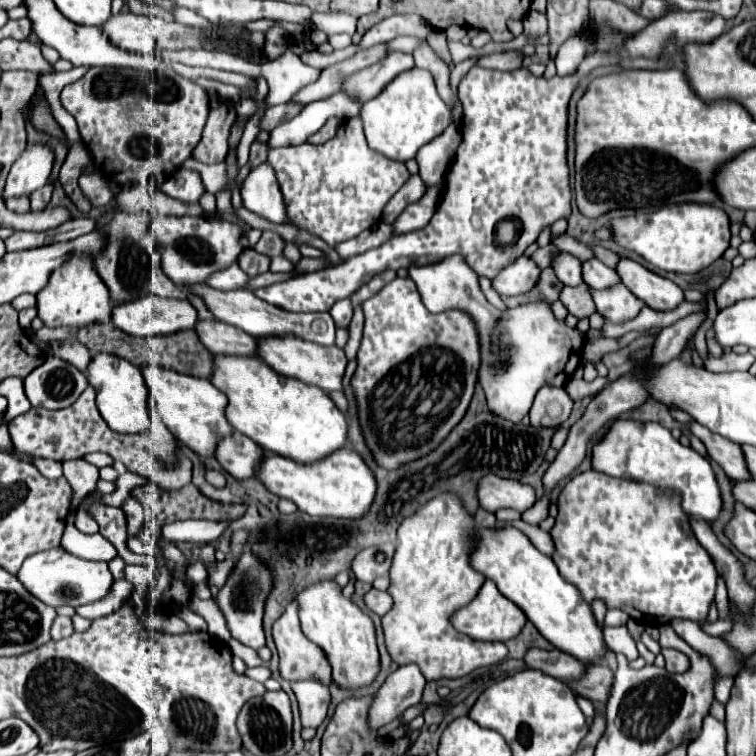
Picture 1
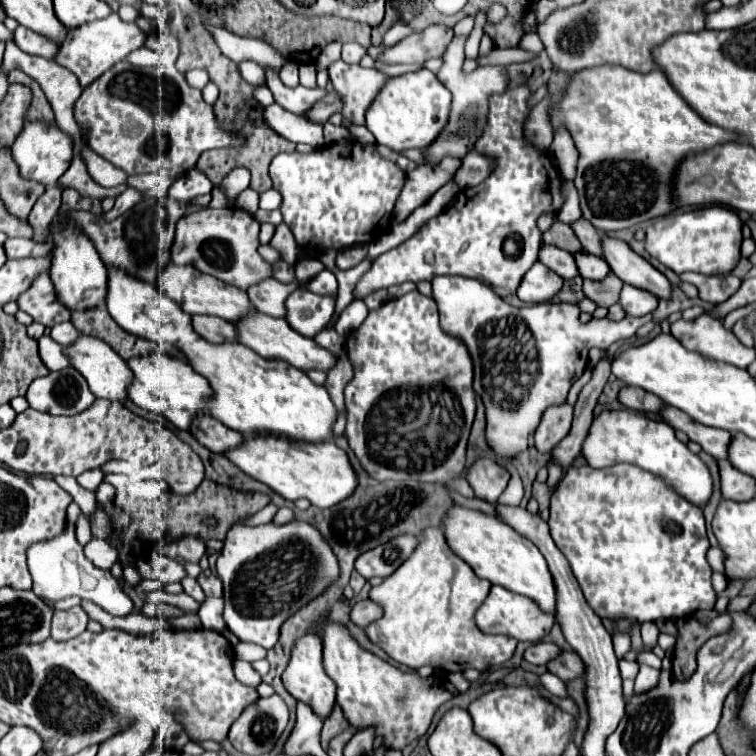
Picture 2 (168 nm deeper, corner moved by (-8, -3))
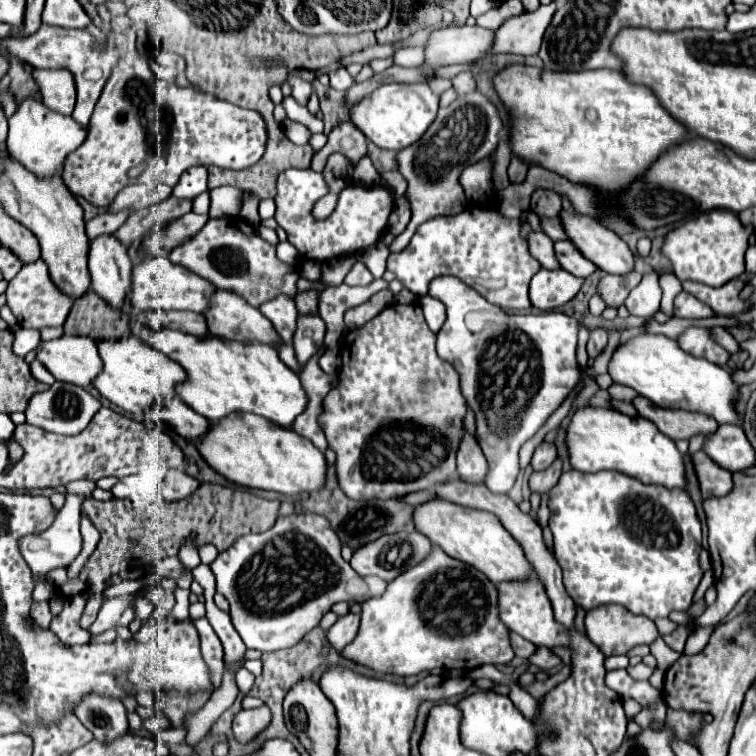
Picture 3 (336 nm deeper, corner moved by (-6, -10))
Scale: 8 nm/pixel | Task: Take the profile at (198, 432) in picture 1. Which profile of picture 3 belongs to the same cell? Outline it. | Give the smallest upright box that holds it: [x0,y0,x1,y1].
[93,336,187,412]

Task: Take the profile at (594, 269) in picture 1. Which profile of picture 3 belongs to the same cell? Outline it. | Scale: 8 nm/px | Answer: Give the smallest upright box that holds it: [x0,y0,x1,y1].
[555,240,597,278]

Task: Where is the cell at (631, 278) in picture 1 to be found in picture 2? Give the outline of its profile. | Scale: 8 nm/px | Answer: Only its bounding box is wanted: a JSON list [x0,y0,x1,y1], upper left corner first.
[601,235,671,299]

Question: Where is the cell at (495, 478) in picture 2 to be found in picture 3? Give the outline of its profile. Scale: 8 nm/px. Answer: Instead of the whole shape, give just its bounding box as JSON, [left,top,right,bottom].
[457,434,489,484]

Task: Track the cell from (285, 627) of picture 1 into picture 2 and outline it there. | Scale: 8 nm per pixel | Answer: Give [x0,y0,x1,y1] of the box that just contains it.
[283,635,335,717]

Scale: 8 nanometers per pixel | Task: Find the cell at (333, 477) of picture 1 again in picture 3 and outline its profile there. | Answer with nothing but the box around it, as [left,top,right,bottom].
[197,414,327,498]

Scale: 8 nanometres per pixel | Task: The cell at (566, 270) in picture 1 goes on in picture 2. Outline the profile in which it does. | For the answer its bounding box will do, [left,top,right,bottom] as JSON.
[539,245,579,279]

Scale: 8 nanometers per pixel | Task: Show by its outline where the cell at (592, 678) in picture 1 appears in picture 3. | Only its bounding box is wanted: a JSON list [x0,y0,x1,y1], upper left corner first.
[529,648,561,670]

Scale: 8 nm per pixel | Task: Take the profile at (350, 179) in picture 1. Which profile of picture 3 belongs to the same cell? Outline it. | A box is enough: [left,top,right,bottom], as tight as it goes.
[275,168,393,262]

